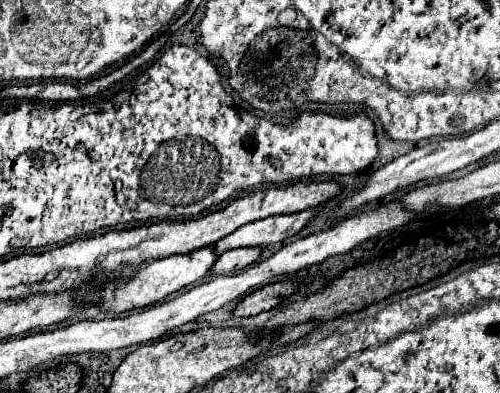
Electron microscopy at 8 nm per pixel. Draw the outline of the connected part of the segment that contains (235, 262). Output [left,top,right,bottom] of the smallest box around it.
[210,246,264,276]

